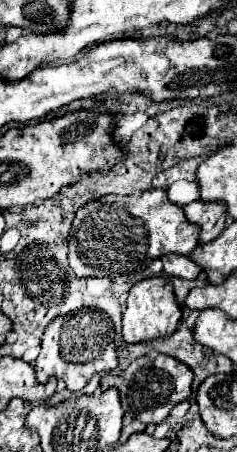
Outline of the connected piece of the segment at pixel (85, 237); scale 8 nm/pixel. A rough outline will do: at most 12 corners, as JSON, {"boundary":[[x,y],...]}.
{"boundary":[[166,189],[78,209],[78,277],[128,277],[162,257],[196,279],[200,227]]}

